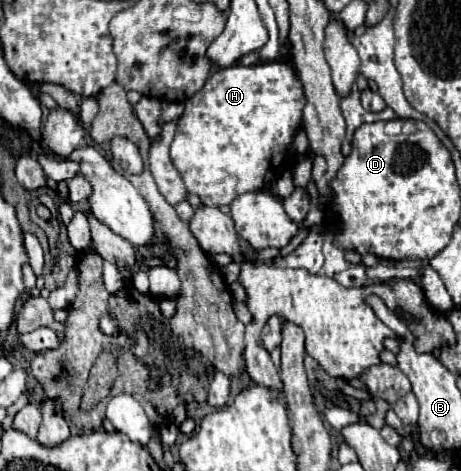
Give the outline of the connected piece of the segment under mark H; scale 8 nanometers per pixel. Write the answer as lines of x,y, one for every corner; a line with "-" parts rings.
268,61
250,67
232,65
218,69
206,81
204,89
186,101
172,143
172,161
182,175
186,189
198,195
204,205
222,207
230,205
238,195
262,191
268,183
274,183
280,175
280,171
274,169
282,165
286,149
292,145
292,139
302,125
304,103
302,83
288,63

